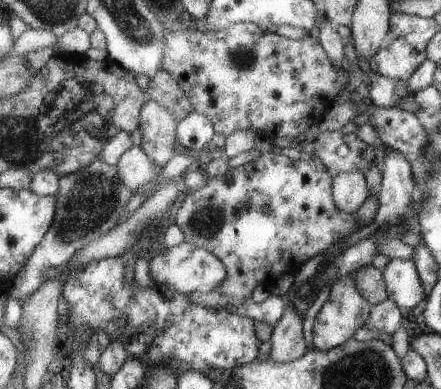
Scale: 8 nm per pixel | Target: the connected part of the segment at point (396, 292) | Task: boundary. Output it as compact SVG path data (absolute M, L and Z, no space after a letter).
M389 259L381 272L388 299L398 307L411 310L425 297L418 271L411 259Z

